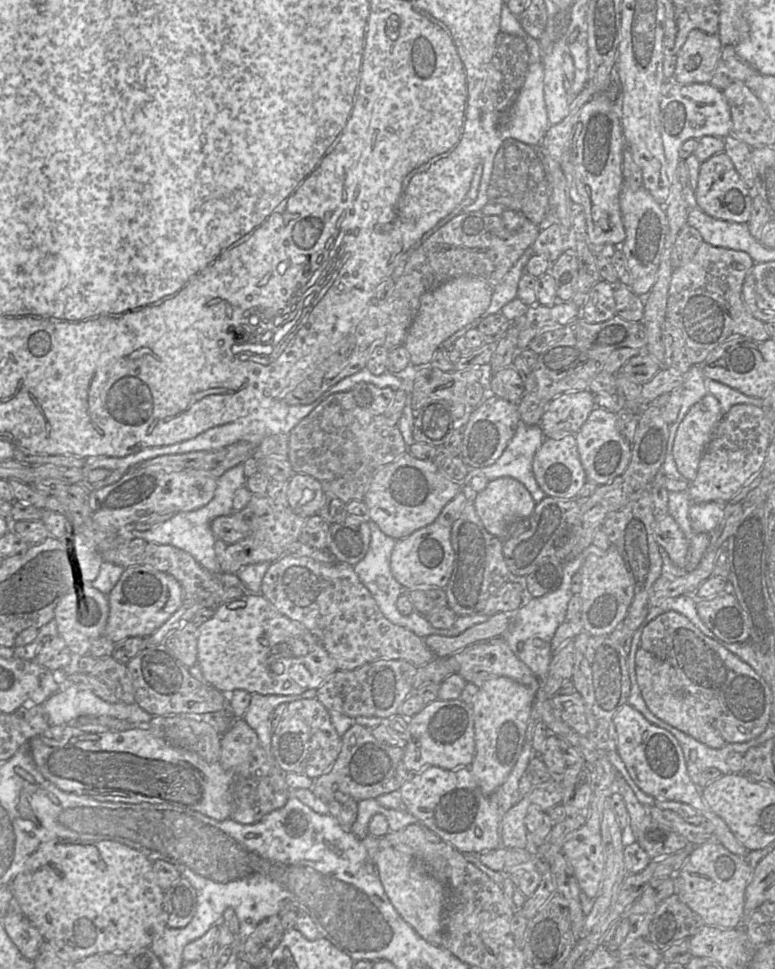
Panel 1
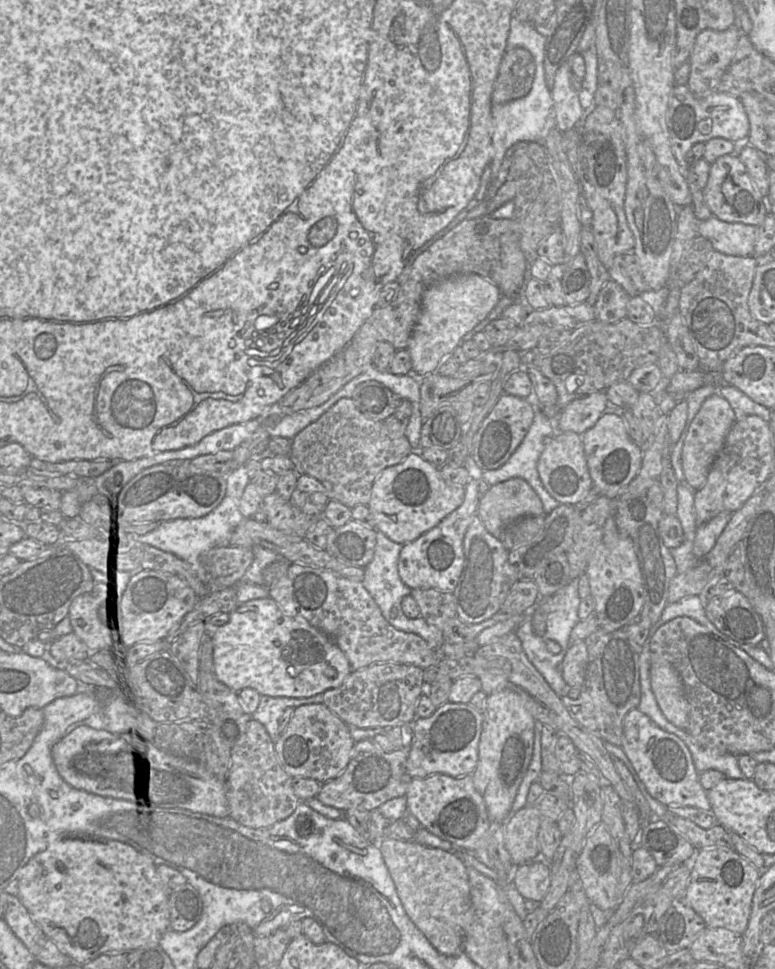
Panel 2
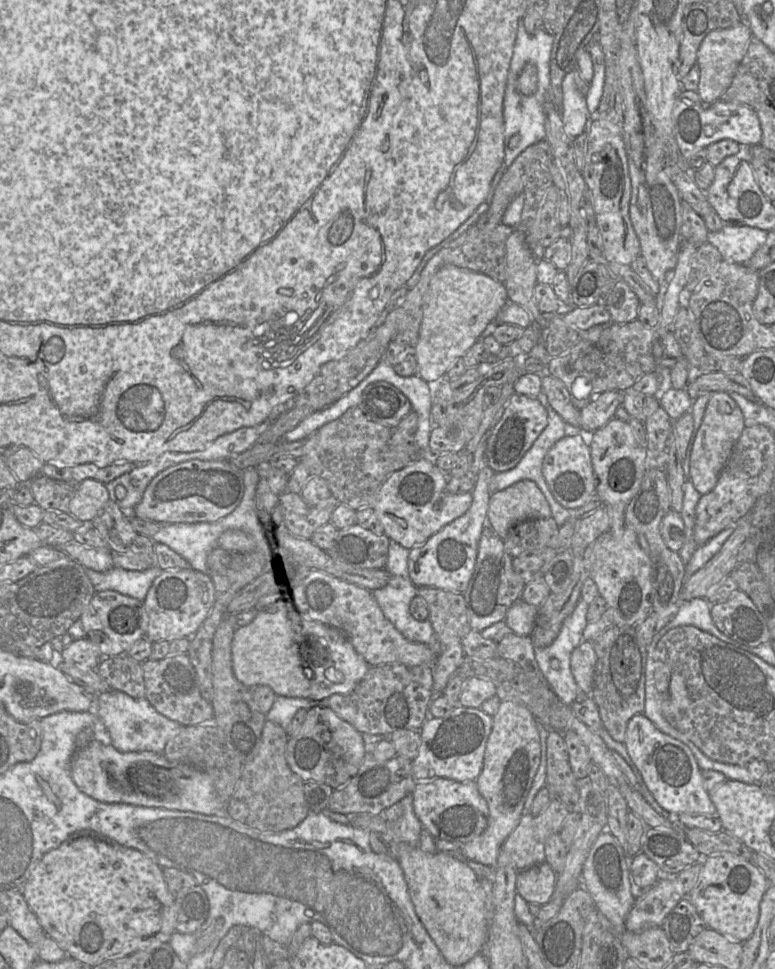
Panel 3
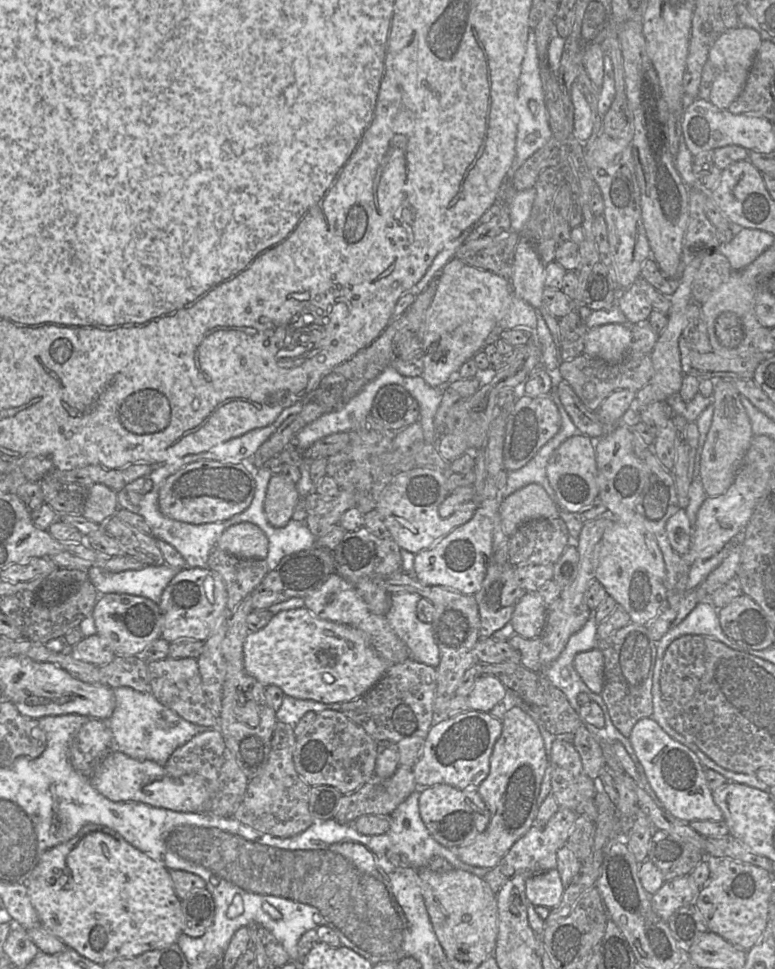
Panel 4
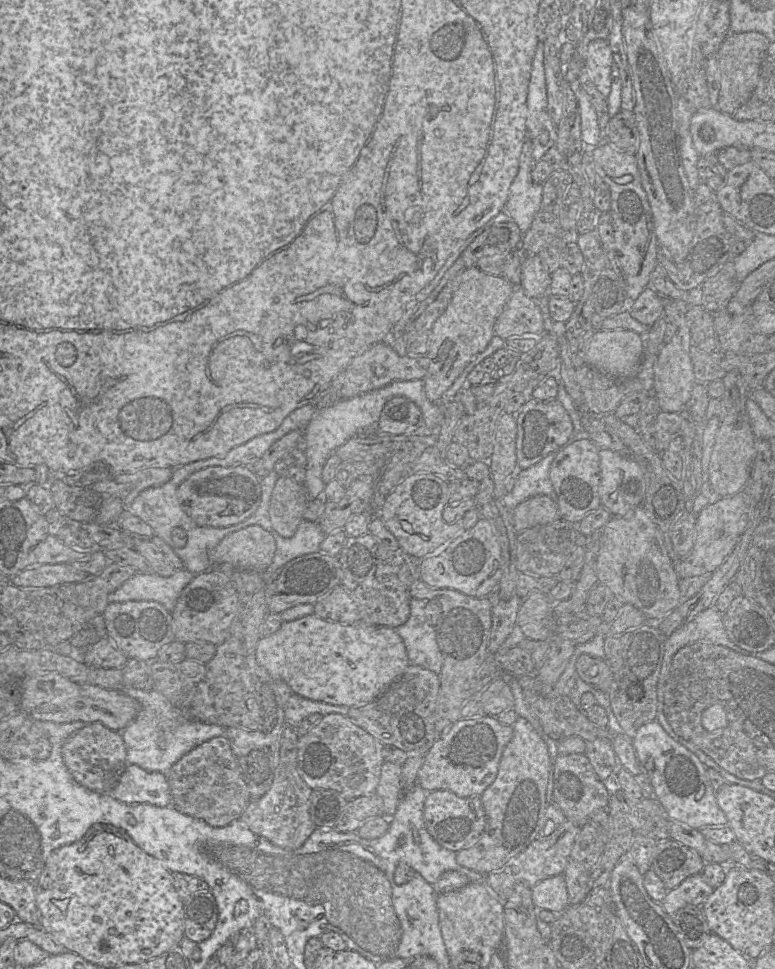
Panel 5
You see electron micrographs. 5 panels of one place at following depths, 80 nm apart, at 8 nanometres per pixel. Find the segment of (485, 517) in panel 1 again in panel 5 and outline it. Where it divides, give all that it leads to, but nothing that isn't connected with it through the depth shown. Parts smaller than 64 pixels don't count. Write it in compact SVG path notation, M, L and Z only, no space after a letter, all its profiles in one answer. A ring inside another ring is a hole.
M538 495L520 503L512 511L513 525L517 533L561 519L557 503L548 496Z

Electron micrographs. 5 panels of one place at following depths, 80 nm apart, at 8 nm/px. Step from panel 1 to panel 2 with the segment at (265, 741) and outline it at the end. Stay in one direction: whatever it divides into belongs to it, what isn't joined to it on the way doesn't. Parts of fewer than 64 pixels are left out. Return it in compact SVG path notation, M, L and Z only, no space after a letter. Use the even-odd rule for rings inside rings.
M322 694L307 698L271 697L262 695L260 704L256 712L252 714L252 717L265 726L267 732L275 743L281 735L279 730L280 719L287 708L296 708L301 705L319 704L322 702Z

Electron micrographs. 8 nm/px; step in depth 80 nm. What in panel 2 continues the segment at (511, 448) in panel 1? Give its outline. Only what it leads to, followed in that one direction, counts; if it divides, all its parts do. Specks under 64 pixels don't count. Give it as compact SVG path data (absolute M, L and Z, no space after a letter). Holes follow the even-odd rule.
M539 406L534 407L535 407L534 421L531 424L526 436L524 437L520 445L517 447L517 449L514 451L514 453L511 455L511 457L507 460L507 462L497 469L481 470L479 478L474 477L471 478L476 480L480 479L485 480L488 482L489 486L506 481L511 478L524 479L540 498L543 504L544 513L547 514L550 513L560 503L558 503L546 491L545 487L543 486L537 471L537 462L540 454L542 453L545 447L546 442L549 439L553 438L556 432L565 432L565 431L556 430L555 419L553 421L551 418L547 417Z

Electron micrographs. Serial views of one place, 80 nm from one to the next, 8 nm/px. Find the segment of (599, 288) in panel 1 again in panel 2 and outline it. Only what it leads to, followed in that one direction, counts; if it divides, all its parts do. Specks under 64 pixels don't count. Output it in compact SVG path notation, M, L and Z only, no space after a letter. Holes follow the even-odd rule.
M609 280L601 288L597 300L593 305L596 320L605 323L614 323L627 317L630 296L620 284Z

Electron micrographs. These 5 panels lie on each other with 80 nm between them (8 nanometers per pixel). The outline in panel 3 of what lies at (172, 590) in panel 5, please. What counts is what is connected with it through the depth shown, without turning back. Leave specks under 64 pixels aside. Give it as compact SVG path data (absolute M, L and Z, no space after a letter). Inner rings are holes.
M151 567L142 571L112 568L106 572L86 568L96 592L110 590L129 596L140 601L146 597L154 580L164 570L159 567Z

